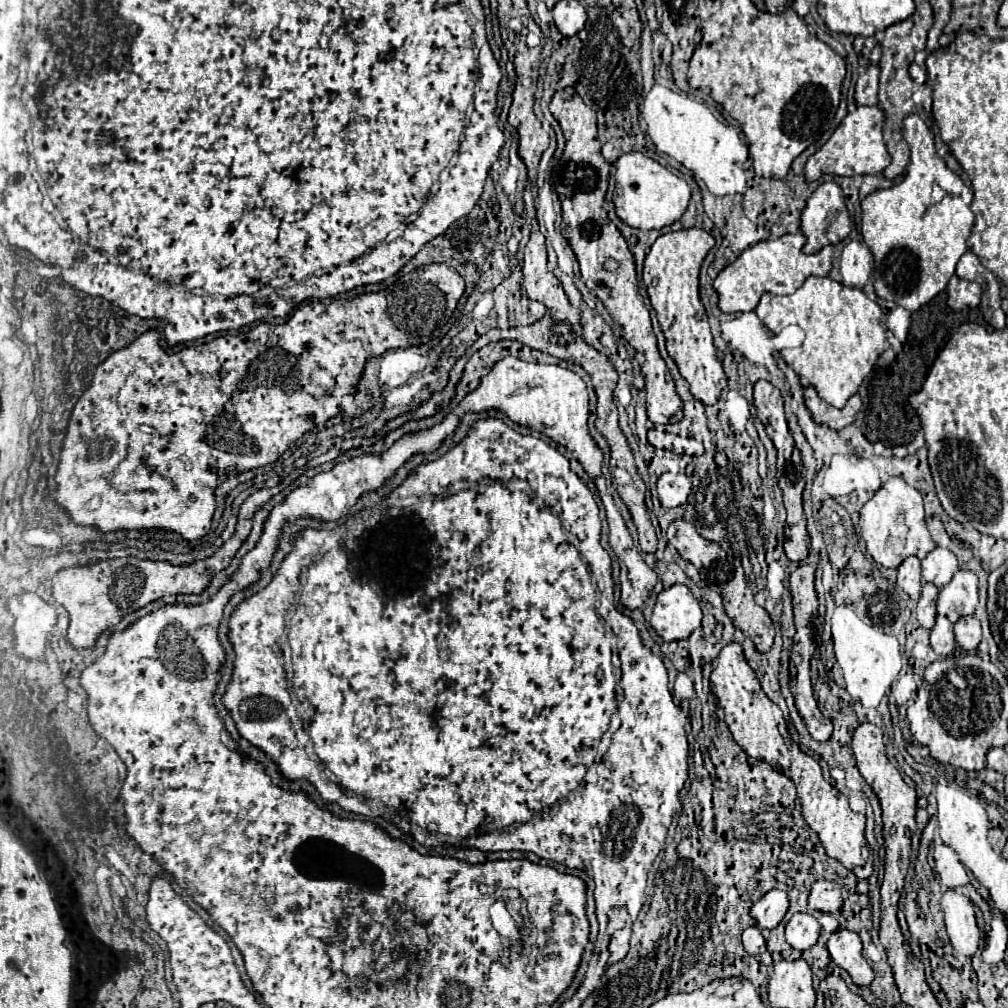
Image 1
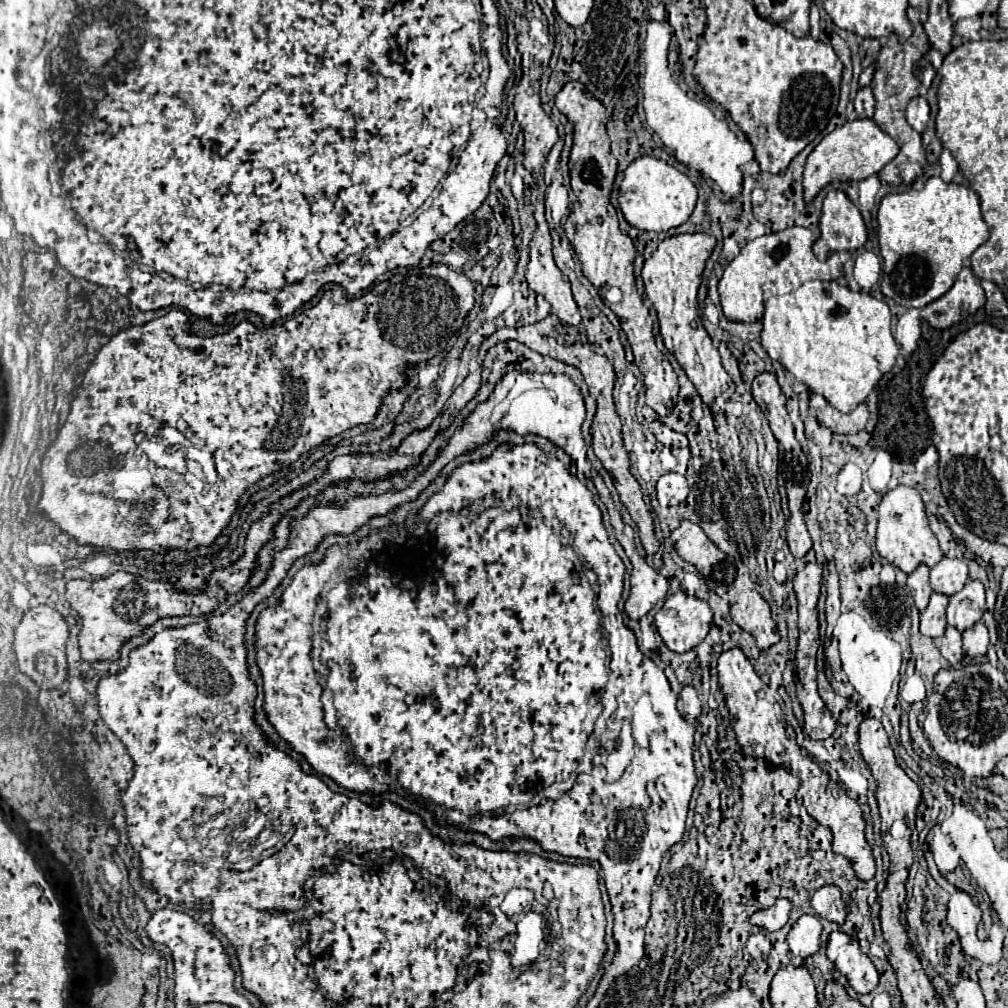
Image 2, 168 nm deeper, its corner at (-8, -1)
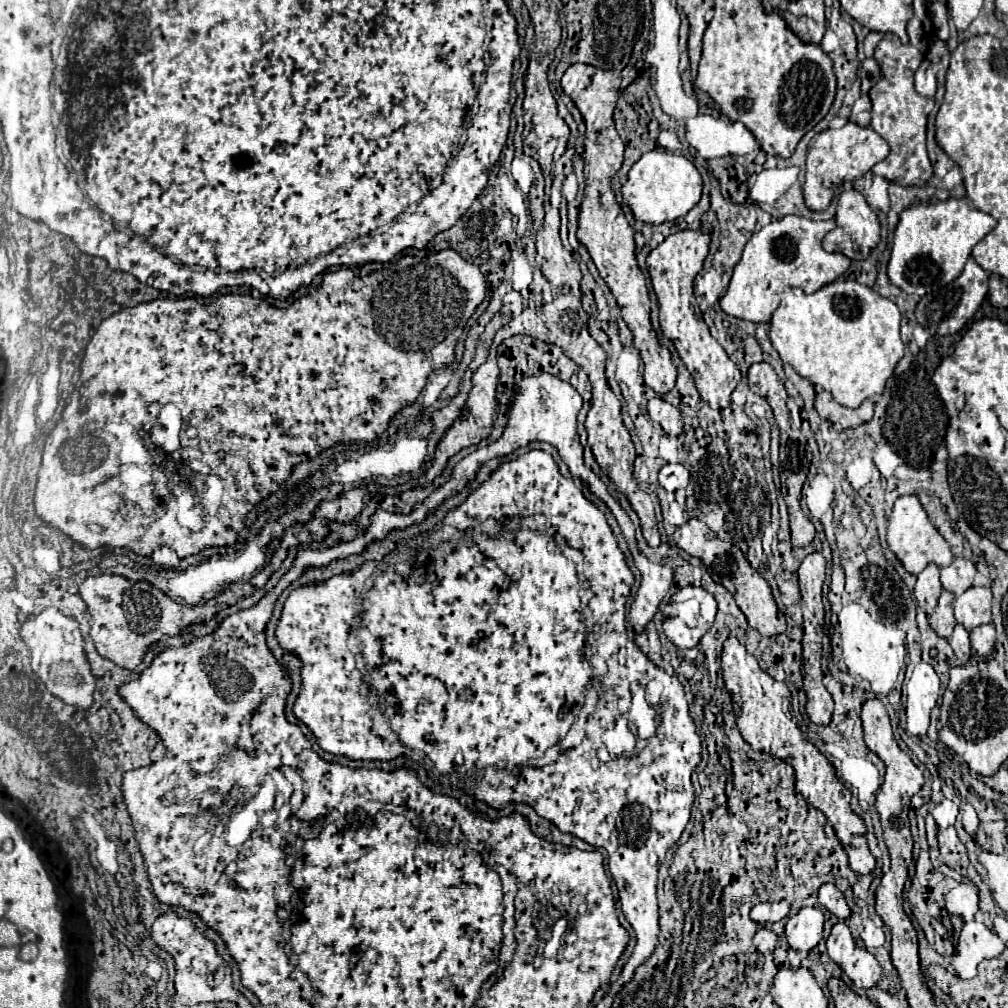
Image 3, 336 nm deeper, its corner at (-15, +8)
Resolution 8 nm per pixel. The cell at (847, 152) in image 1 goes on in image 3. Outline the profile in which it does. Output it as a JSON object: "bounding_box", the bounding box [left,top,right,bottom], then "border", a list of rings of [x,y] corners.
{"bounding_box":[804,122,888,212],"border":[[[848,122],[840,130],[824,130],[820,132],[808,148],[806,158],[806,182],[804,182],[804,202],[810,210],[820,212],[826,210],[834,198],[834,192],[844,182],[852,182],[864,176],[872,166],[888,156],[888,144],[880,138],[870,126],[862,128],[854,122]]]}

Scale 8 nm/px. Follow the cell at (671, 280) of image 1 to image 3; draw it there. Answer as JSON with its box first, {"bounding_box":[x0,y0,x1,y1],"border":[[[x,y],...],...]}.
{"bounding_box":[646,230,742,410],"border":[[[680,230],[670,234],[660,246],[656,246],[646,260],[652,288],[658,298],[658,312],[660,312],[660,328],[666,338],[670,338],[678,350],[680,360],[690,370],[694,384],[698,388],[698,394],[704,402],[708,402],[712,408],[720,410],[730,404],[730,394],[740,382],[742,374],[734,362],[730,362],[724,348],[716,342],[716,338],[710,334],[702,312],[698,308],[698,302],[692,292],[692,284],[696,274],[702,270],[702,262],[708,254],[710,236],[696,232],[696,230]]]}

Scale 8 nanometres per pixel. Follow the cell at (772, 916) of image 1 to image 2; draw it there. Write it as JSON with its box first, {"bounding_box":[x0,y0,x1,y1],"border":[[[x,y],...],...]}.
{"bounding_box":[751,899,791,931],"border":[[[777,899],[769,909],[761,909],[751,915],[751,923],[763,927],[765,931],[779,931],[785,927],[791,911],[791,901],[789,899]]]}

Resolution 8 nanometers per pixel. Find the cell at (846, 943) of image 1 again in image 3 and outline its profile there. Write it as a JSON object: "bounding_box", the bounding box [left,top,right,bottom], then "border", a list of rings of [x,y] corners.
{"bounding_box":[826,922,880,988],"border":[[[844,922],[834,924],[826,940],[828,956],[842,968],[856,988],[870,988],[880,980],[878,960],[862,946],[858,946]]]}

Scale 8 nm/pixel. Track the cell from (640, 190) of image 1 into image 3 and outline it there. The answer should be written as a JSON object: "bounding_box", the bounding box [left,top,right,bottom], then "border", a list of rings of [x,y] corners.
{"bounding_box":[622,152,702,224],"border":[[[646,152],[628,172],[626,182],[622,184],[622,198],[630,206],[636,220],[648,224],[674,222],[680,216],[686,216],[700,200],[702,178],[696,166],[680,154],[670,152]]]}

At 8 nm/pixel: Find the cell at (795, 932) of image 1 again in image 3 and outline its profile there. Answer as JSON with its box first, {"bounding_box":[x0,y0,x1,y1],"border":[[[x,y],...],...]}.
{"bounding_box":[786,908,824,952],"border":[[[802,908],[786,924],[786,940],[790,948],[808,952],[822,940],[824,914],[820,908]]]}

